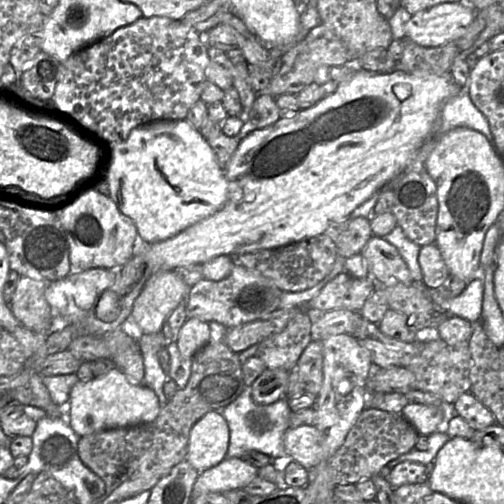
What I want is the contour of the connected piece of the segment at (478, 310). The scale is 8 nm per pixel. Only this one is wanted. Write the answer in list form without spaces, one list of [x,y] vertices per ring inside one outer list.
[[[476,277],[467,284],[461,295],[455,298],[444,298],[437,289],[429,289],[429,296],[440,309],[474,324],[482,318],[483,292],[483,282]]]

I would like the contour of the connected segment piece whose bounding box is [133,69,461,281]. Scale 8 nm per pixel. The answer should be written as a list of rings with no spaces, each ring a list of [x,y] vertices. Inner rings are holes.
[[[360,69],[350,79],[341,82],[333,93],[324,96],[314,106],[291,115],[283,115],[274,124],[263,129],[253,130],[241,140],[225,169],[228,195],[222,208],[164,241],[148,243],[142,240],[139,235],[137,236],[134,242],[133,256],[141,256],[144,259],[143,279],[147,281],[152,275],[161,271],[170,271],[190,264],[203,264],[219,255],[240,256],[262,249],[286,246],[323,234],[330,223],[342,221],[349,217],[358,206],[367,201],[376,191],[380,191],[384,185],[403,171],[411,161],[412,155],[421,147],[425,138],[434,128],[443,104],[457,95],[459,90],[461,90],[461,87],[453,81],[450,75],[437,75],[426,71],[406,73],[397,69],[386,73]]]

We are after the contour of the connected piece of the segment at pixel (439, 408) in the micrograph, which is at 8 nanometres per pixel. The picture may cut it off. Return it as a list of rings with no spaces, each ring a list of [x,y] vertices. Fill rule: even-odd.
[[[409,403],[403,408],[402,415],[413,425],[419,435],[429,436],[443,427],[448,415],[456,415],[453,414],[452,405]]]

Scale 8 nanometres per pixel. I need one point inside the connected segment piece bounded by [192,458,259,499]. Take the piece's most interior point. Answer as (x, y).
(232, 473)

